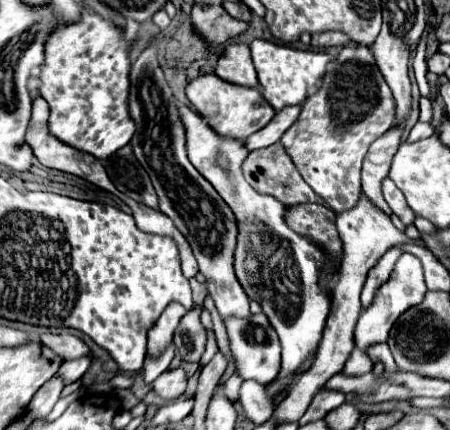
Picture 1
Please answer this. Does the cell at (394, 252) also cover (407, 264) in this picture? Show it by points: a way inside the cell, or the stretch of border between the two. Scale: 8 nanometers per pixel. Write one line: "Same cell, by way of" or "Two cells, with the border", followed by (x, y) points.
Two cells, with the border (363, 312), (374, 301), (378, 288), (390, 279), (390, 274), (394, 271), (394, 266), (396, 266), (398, 258), (403, 253)

